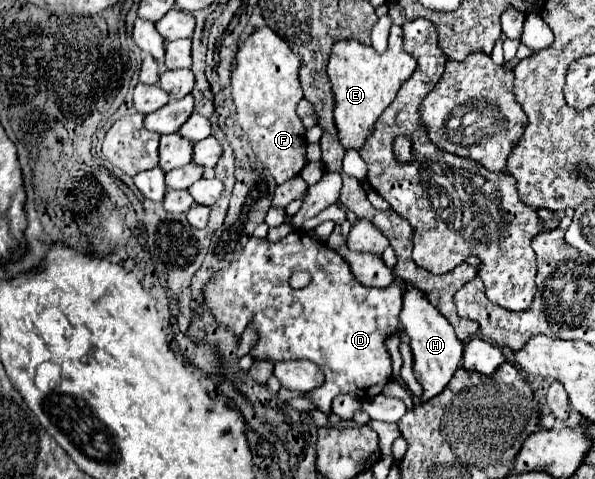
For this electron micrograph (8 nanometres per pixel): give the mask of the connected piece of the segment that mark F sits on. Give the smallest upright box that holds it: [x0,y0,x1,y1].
[230,26,306,184]

